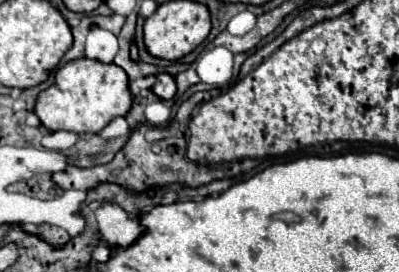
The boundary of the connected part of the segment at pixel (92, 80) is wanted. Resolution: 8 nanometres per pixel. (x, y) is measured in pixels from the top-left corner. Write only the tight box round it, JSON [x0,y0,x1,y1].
[35,59,133,135]

